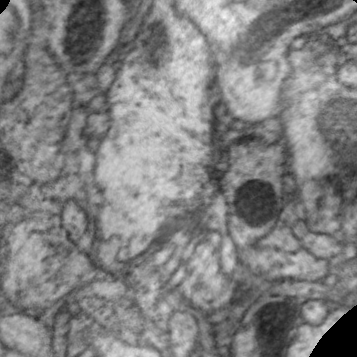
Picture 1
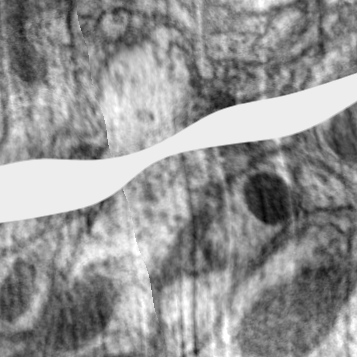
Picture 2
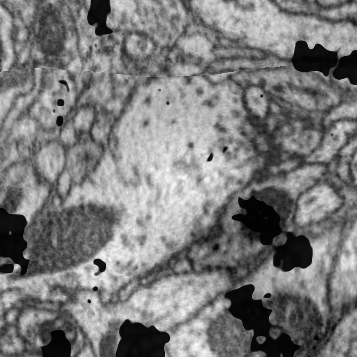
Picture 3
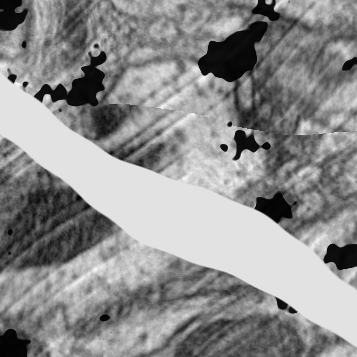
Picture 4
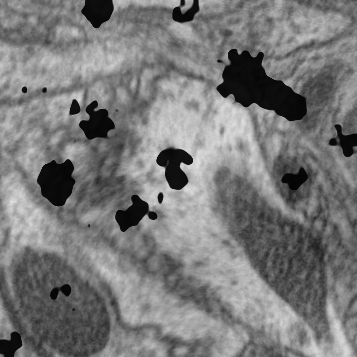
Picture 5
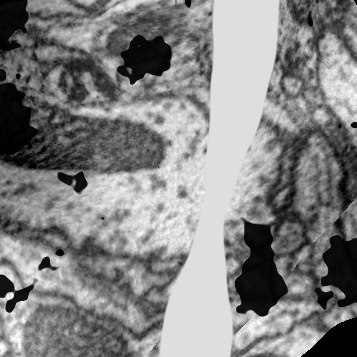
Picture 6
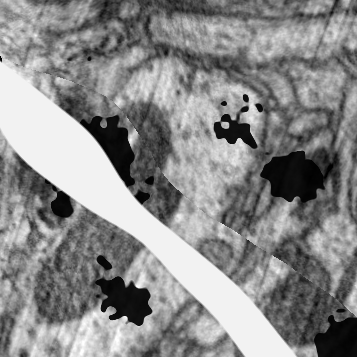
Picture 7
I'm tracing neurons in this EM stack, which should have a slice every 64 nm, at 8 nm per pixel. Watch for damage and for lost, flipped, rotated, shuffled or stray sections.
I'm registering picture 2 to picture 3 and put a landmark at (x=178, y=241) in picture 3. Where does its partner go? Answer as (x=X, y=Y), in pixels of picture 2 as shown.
(x=187, y=228)

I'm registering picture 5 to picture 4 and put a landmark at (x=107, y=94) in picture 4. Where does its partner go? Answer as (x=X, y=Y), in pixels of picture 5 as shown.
(x=259, y=146)

